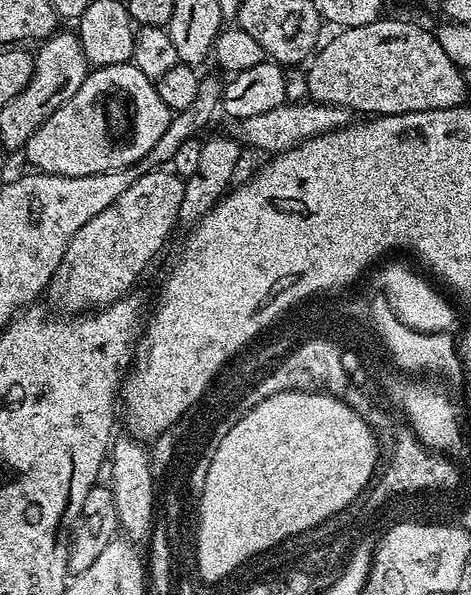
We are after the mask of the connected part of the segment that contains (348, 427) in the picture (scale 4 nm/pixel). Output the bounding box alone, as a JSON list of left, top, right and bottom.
[194,390,372,578]

